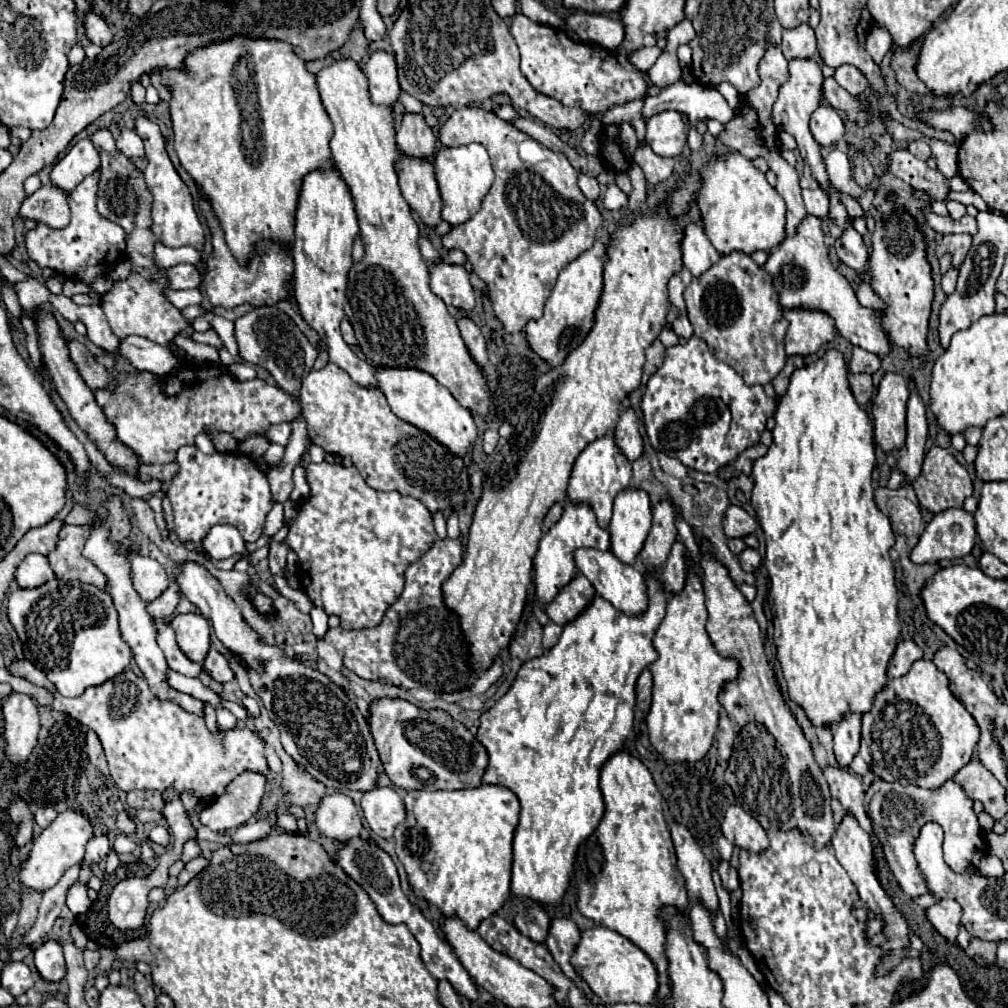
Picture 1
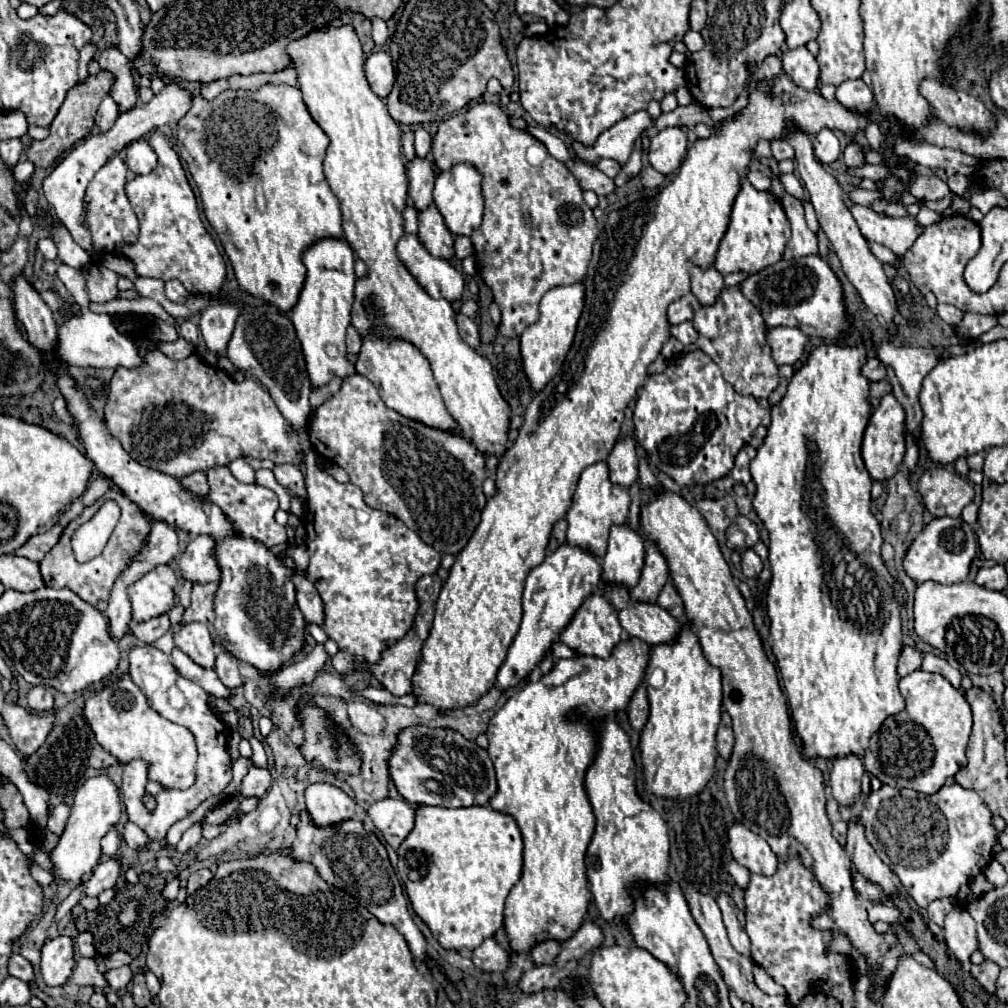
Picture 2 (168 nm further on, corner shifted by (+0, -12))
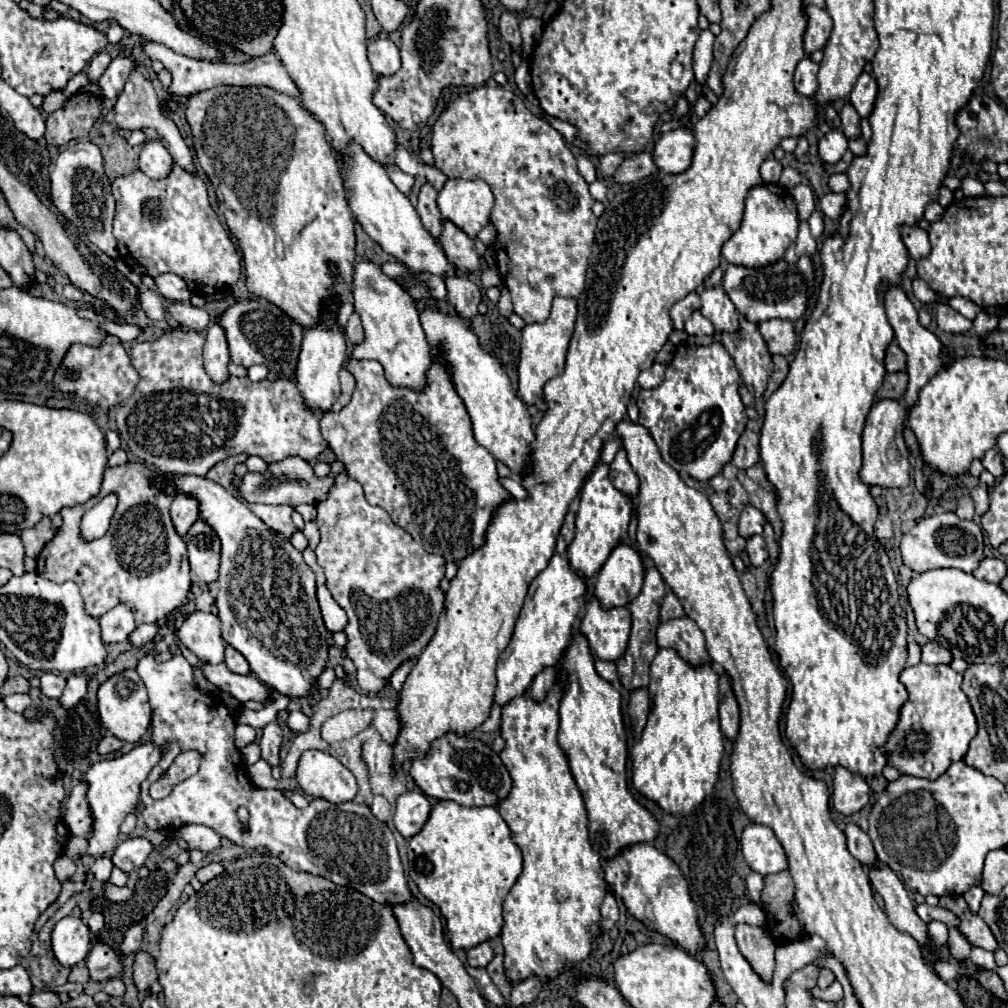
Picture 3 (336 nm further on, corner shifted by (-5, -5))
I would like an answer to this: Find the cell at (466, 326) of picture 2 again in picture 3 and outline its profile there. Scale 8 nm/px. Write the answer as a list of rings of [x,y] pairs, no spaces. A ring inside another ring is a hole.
[[[456,274],[446,278],[446,286],[448,286],[448,302],[454,304],[454,308],[464,320],[472,320],[478,314],[482,290],[466,276],[456,276]]]

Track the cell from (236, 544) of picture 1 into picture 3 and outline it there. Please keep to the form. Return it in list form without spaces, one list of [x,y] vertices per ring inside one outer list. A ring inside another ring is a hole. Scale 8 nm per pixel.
[[[196,520],[186,532],[186,544],[190,566],[198,580],[206,584],[216,582],[220,564],[220,540],[216,532],[204,520]]]

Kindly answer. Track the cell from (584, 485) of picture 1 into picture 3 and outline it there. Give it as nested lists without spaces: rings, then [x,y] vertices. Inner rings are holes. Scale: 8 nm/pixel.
[[[606,464],[596,466],[580,492],[580,506],[576,512],[576,536],[572,544],[568,546],[568,562],[578,574],[592,578],[608,560],[610,552],[618,544],[628,540],[630,510],[632,508],[630,508],[628,498],[620,490],[616,490],[614,484],[610,482],[608,466]]]

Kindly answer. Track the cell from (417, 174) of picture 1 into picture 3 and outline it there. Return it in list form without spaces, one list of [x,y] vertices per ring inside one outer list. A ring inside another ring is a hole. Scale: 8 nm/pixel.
[[[444,220],[440,244],[450,264],[454,264],[458,270],[474,272],[480,268],[480,254],[474,250],[474,240],[456,228],[450,220]]]

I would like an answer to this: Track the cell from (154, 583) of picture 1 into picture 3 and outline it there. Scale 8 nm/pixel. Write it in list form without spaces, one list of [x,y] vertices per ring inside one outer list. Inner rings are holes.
[[[142,462],[108,466],[102,488],[92,500],[102,500],[110,492],[116,492],[118,506],[110,530],[100,540],[83,542],[79,525],[86,505],[62,508],[62,526],[42,548],[36,560],[36,572],[56,584],[74,580],[80,586],[86,614],[96,620],[116,604],[126,604],[136,614],[136,624],[152,624],[184,606],[192,586],[190,564],[186,542],[174,532],[170,520],[170,504],[176,492],[164,490],[166,484],[166,476],[160,476]]]

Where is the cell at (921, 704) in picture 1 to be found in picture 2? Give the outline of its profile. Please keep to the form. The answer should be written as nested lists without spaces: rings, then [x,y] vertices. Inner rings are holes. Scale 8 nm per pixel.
[[[921,669],[905,675],[899,681],[899,691],[905,699],[905,709],[885,719],[869,739],[863,767],[883,785],[933,795],[967,763],[965,751],[973,727],[971,707],[963,691],[955,689],[943,675]]]

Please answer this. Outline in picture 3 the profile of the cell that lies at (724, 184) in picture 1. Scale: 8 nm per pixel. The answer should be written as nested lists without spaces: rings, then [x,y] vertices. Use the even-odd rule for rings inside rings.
[[[760,184],[748,192],[744,220],[740,228],[730,236],[722,246],[722,256],[730,264],[760,268],[766,264],[774,264],[784,258],[784,252],[790,244],[794,244],[798,234],[798,212],[796,204],[790,198],[790,192],[780,188],[778,184]]]

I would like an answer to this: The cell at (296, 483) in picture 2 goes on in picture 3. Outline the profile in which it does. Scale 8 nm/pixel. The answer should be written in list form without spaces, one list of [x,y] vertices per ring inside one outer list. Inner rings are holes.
[[[288,456],[280,462],[272,462],[268,464],[268,472],[266,474],[256,474],[256,472],[246,472],[246,476],[242,478],[242,484],[238,486],[238,496],[242,496],[248,504],[286,504],[296,508],[298,504],[318,504],[318,500],[326,500],[332,484],[334,484],[334,476],[338,476],[342,472],[342,466],[338,462],[332,464],[330,474],[320,478],[314,474],[314,468],[298,458],[298,456]]]

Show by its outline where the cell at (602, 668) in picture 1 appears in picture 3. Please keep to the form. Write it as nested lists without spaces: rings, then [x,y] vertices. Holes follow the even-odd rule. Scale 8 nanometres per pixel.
[[[556,682],[544,702],[518,696],[502,708],[502,738],[506,748],[500,752],[500,758],[514,780],[514,788],[510,796],[498,804],[498,812],[506,820],[512,842],[520,848],[524,858],[522,874],[504,900],[504,928],[500,934],[504,946],[504,974],[510,984],[518,984],[532,976],[546,984],[548,980],[556,980],[566,964],[584,962],[592,952],[592,940],[600,934],[600,904],[608,892],[602,878],[600,856],[592,850],[588,838],[588,816],[582,794],[556,738],[560,698],[562,682]]]

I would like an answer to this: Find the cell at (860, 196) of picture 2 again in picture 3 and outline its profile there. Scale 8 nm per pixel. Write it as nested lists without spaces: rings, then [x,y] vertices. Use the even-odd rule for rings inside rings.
[[[832,174],[832,176],[828,178],[828,188],[830,188],[832,192],[846,192],[846,190],[850,188],[846,174]]]

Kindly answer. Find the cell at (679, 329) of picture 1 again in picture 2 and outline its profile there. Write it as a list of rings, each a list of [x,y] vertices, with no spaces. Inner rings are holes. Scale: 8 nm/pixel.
[[[691,321],[673,325],[673,327],[671,327],[671,335],[673,335],[675,339],[679,339],[683,345],[691,345],[691,343],[695,343],[695,339],[697,339],[697,331],[693,329]]]

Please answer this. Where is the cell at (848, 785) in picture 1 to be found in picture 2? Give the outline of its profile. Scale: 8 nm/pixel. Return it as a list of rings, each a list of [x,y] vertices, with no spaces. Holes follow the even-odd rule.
[[[857,819],[849,821],[845,851],[851,857],[853,867],[857,871],[861,871],[869,881],[879,883],[887,897],[891,897],[895,893],[895,883],[893,883],[893,877],[891,877],[891,869],[877,857],[877,853],[873,851],[873,847],[865,839],[863,823],[857,821]]]

